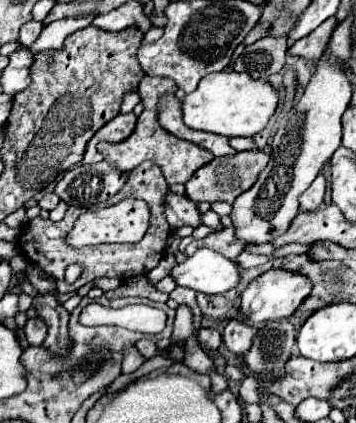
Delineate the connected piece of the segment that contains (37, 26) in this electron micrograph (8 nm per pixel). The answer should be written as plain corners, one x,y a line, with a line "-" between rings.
26,22
22,28
20,28
20,38
18,42
22,46
32,46
36,42
36,38
40,36
40,30
42,30
42,22

